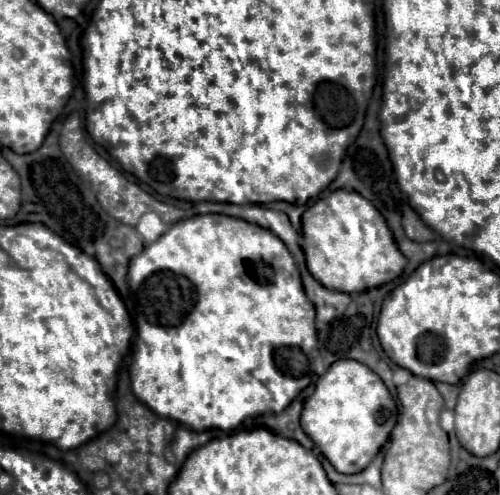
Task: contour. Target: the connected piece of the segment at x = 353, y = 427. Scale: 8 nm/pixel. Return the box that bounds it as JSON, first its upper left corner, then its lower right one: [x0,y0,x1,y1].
[300,359,398,473]

